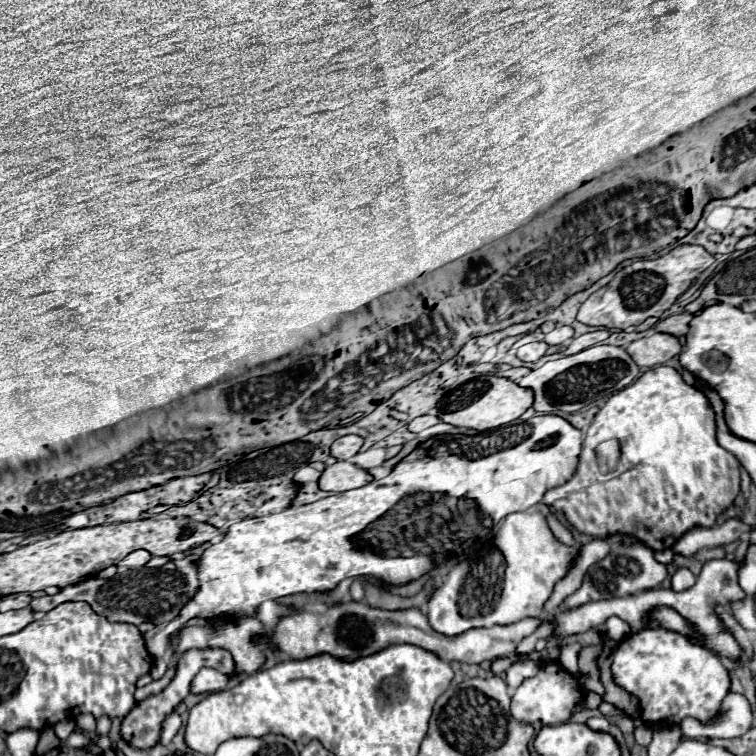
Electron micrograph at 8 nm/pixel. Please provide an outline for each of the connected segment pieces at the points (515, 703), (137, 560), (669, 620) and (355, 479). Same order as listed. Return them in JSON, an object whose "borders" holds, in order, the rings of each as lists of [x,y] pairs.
{"borders":[[[[542,663],[540,673],[532,679],[526,679],[512,697],[510,713],[516,721],[540,721],[542,725],[560,725],[564,723],[576,705],[584,699],[584,691],[578,685],[576,677],[572,677],[560,663]]],[[[138,549],[138,551],[132,551],[132,553],[130,553],[124,561],[120,561],[118,565],[124,565],[124,567],[128,567],[128,569],[140,569],[140,567],[144,567],[148,561],[150,561],[150,553],[144,551],[144,549]]],[[[656,609],[650,617],[650,627],[666,627],[670,631],[690,635],[690,625],[672,609]]],[[[338,461],[330,467],[326,467],[326,471],[322,473],[318,483],[320,483],[322,491],[344,493],[344,491],[350,491],[350,489],[364,487],[372,479],[374,477],[366,469],[360,469],[358,465],[354,465],[350,461]]]]}

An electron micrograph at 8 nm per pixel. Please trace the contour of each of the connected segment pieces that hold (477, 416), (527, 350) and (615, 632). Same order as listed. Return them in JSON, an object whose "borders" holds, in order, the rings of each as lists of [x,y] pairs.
{"borders":[[[[482,375],[474,381],[460,385],[458,389],[446,393],[438,403],[438,417],[440,417],[440,421],[450,423],[454,427],[490,431],[490,429],[502,427],[502,425],[518,419],[528,407],[532,407],[532,401],[534,401],[534,395],[530,389],[524,389],[504,377]]],[[[538,341],[538,343],[528,343],[528,345],[522,345],[516,355],[520,361],[538,361],[542,355],[546,355],[546,349],[548,345],[544,341]]],[[[610,617],[610,619],[606,621],[606,635],[608,635],[608,639],[612,639],[612,641],[622,641],[626,635],[630,635],[628,623],[624,623],[624,621],[618,619],[618,617]]]]}

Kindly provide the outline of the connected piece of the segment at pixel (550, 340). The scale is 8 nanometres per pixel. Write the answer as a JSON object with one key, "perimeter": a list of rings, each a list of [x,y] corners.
{"perimeter":[[[558,325],[554,331],[550,331],[550,333],[544,337],[544,341],[546,341],[548,345],[566,345],[568,339],[572,339],[572,337],[574,337],[574,329],[572,329],[572,327]]]}

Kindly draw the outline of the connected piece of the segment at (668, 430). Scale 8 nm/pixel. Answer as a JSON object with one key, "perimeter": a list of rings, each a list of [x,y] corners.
{"perimeter":[[[660,365],[648,369],[640,379],[614,393],[606,401],[606,405],[596,413],[592,425],[586,431],[586,449],[582,449],[578,463],[580,473],[574,473],[574,477],[592,477],[592,481],[600,481],[594,447],[606,439],[618,439],[622,445],[622,459],[616,471],[604,473],[604,477],[614,479],[592,483],[588,489],[568,489],[568,483],[564,483],[551,489],[543,497],[543,502],[562,512],[572,527],[574,523],[588,523],[596,529],[604,529],[604,525],[608,523],[608,529],[612,529],[608,537],[616,533],[628,535],[644,543],[652,551],[664,551],[670,549],[692,527],[712,527],[718,515],[722,515],[740,493],[740,463],[716,441],[716,415],[712,405],[700,389],[684,383],[682,375],[674,367]]]}

